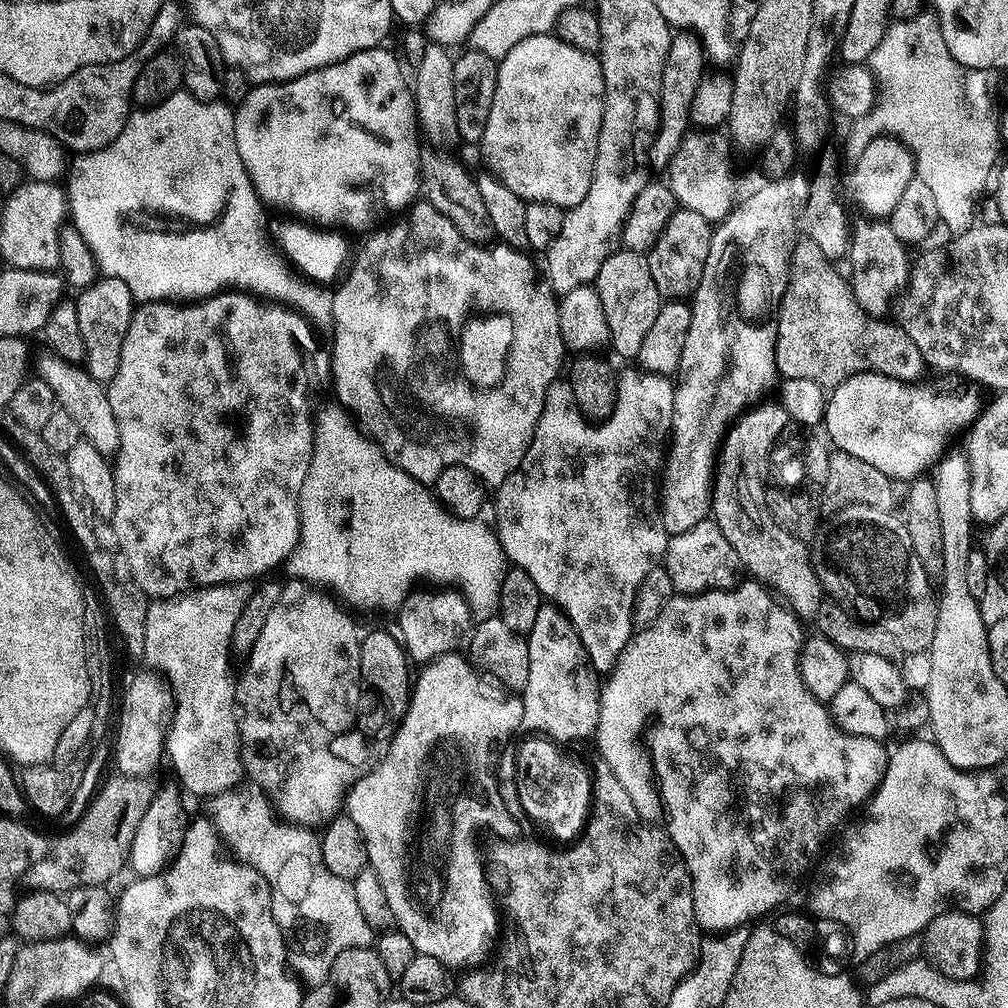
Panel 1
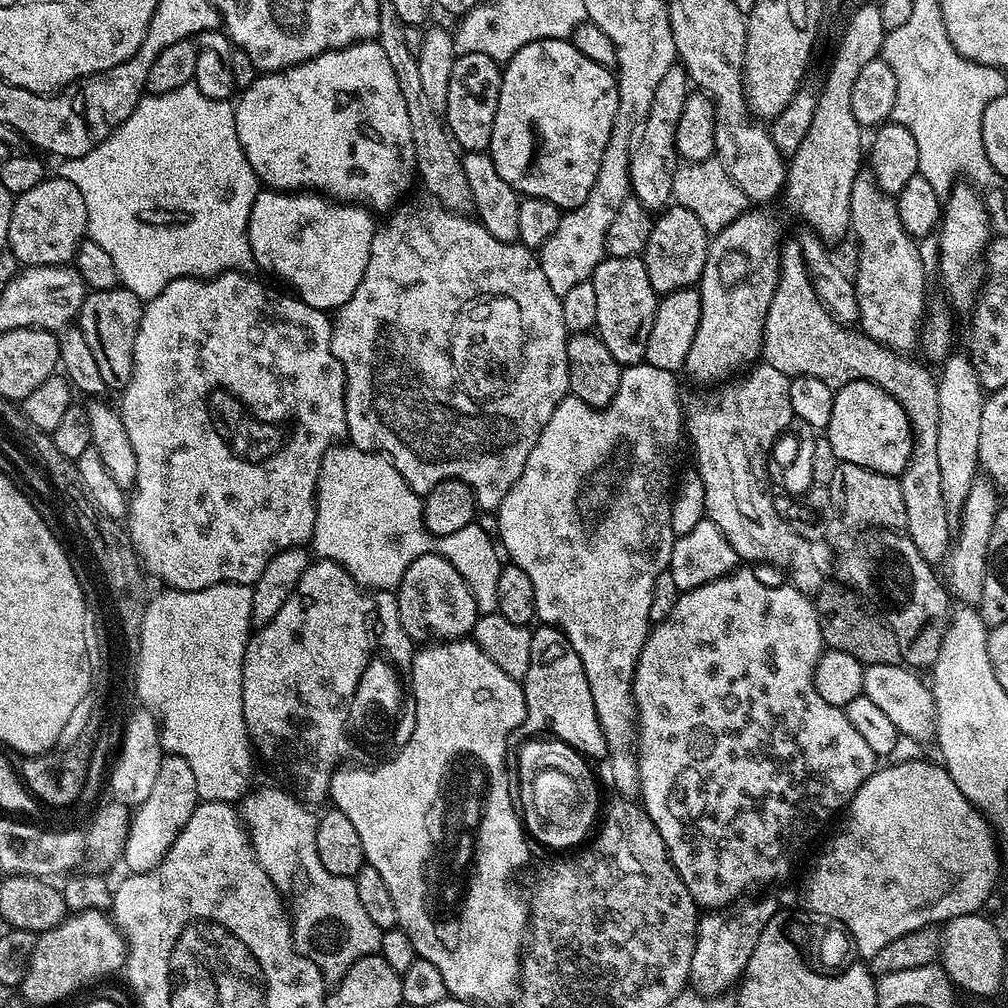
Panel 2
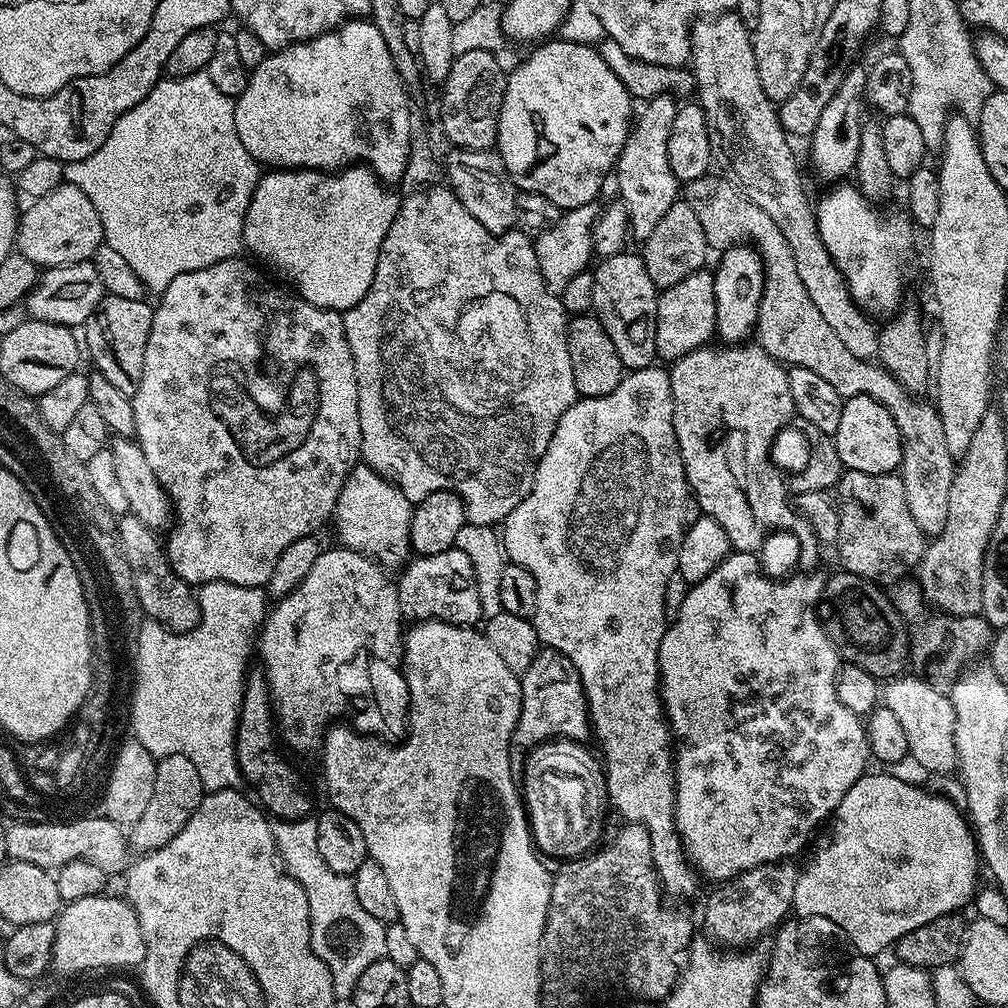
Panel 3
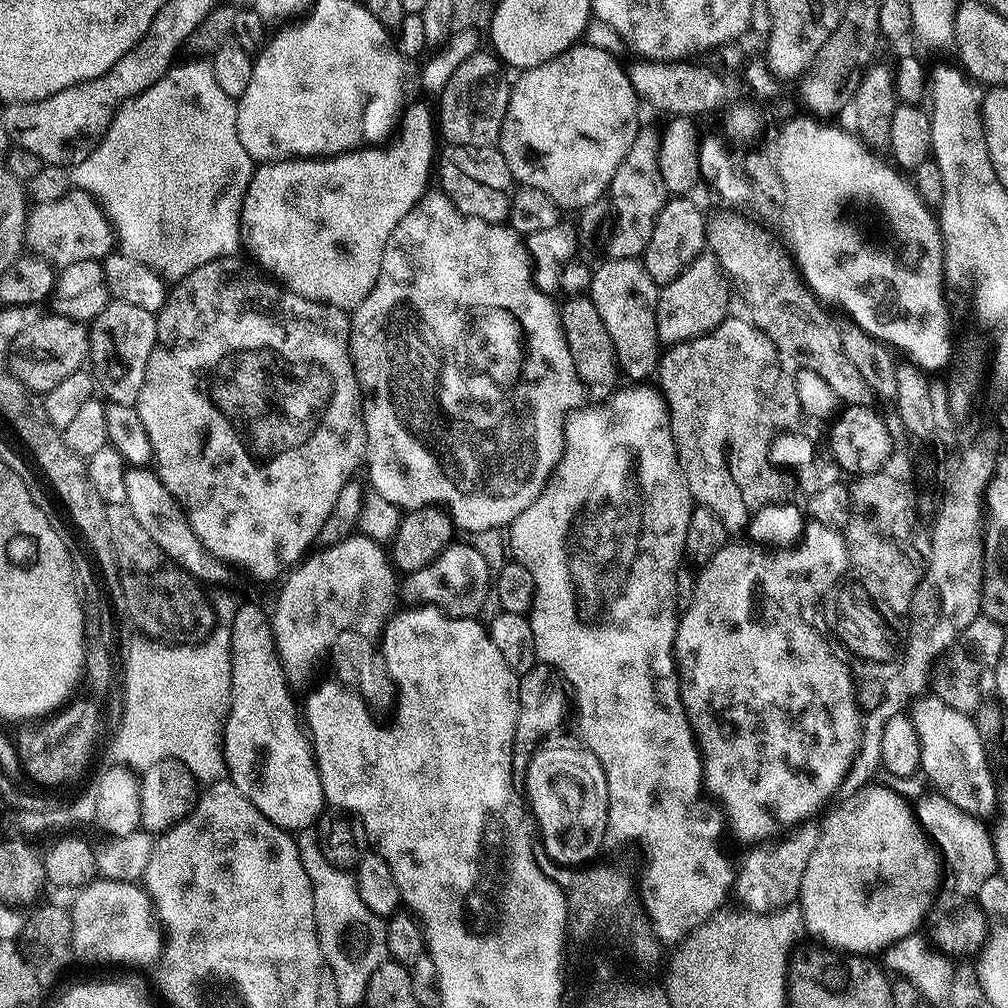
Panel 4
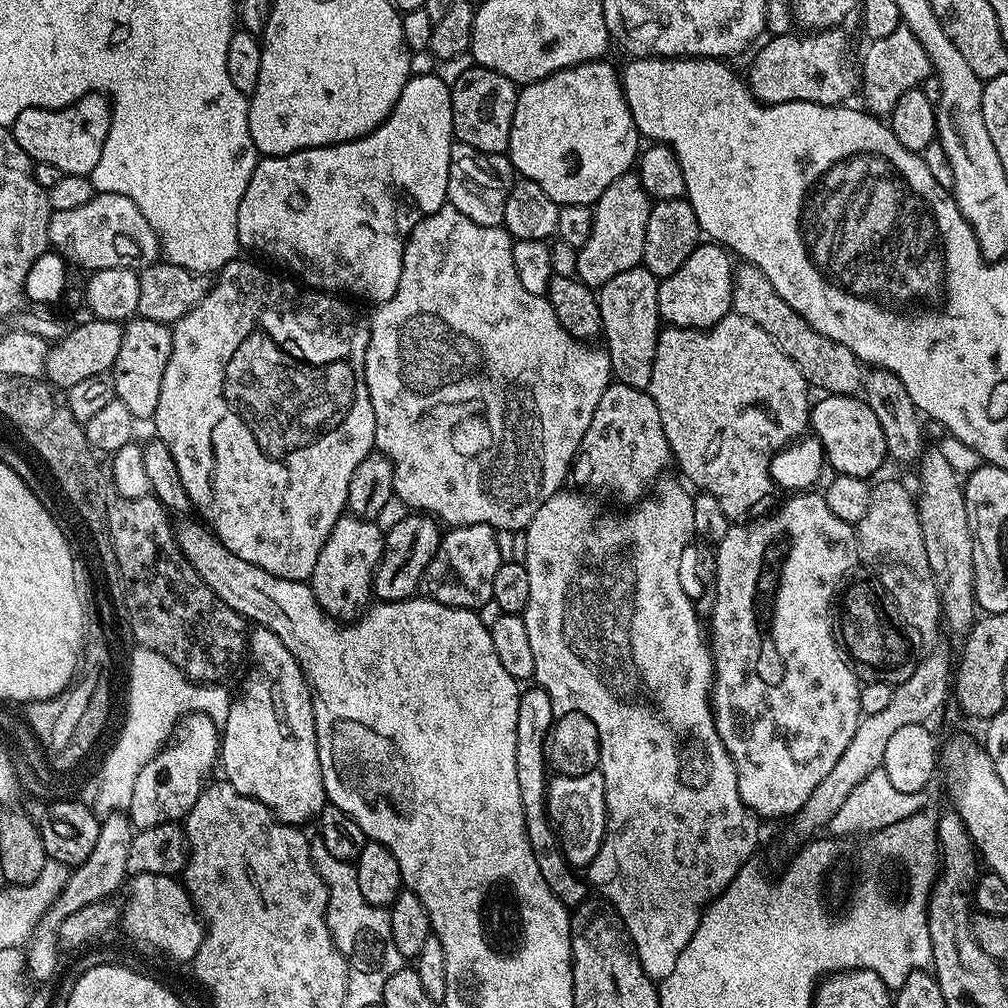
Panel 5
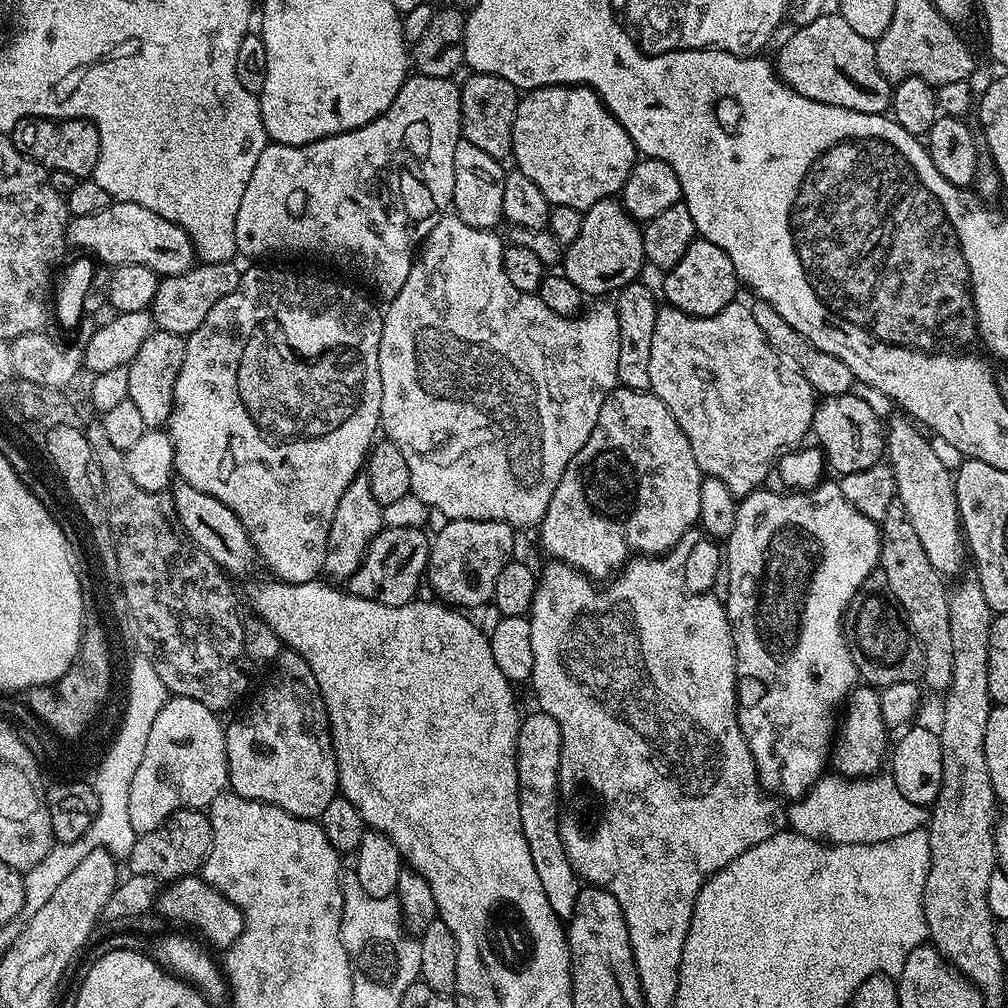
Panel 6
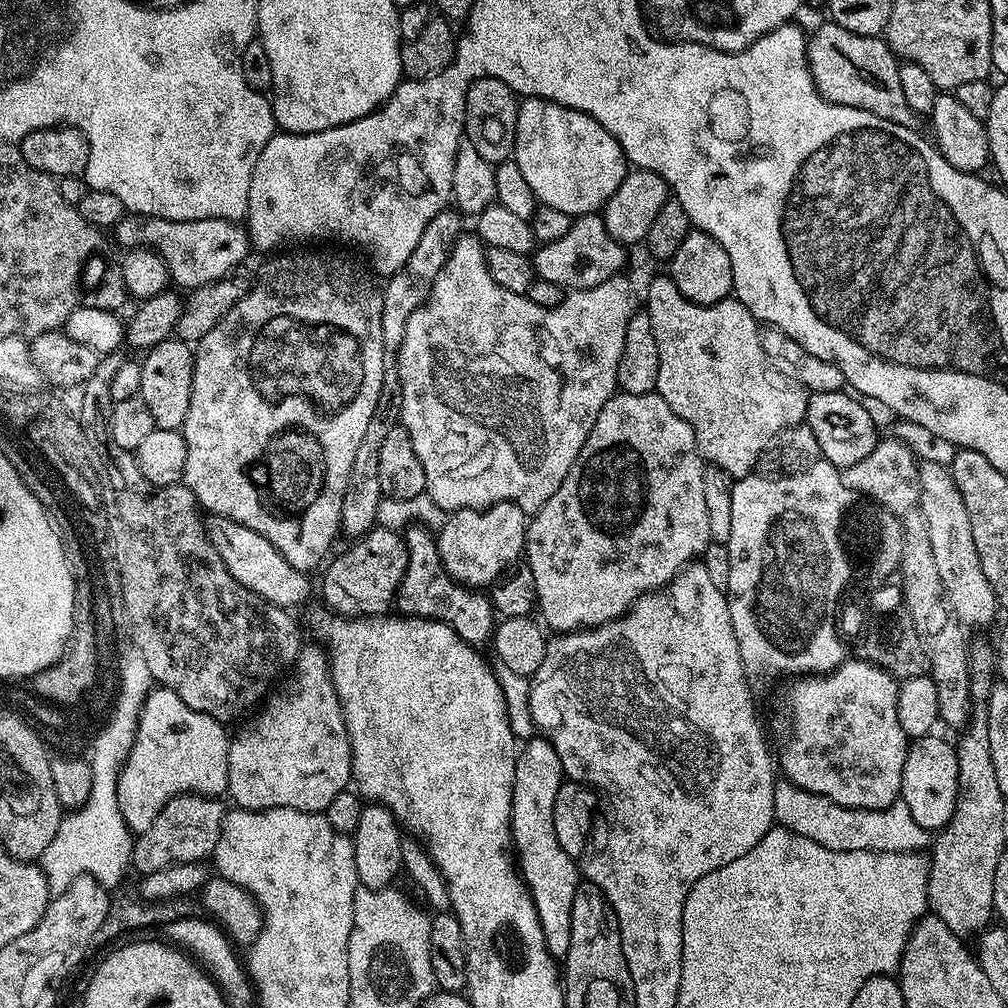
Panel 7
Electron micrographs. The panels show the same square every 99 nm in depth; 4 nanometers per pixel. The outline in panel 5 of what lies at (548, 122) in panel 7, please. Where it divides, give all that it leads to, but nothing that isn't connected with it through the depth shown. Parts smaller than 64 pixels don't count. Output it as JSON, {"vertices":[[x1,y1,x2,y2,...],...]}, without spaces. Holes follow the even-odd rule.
{"vertices":[[603,59,585,60,572,68,563,68,553,76,547,76,533,84,525,84,516,94,506,155,512,161,513,169,523,179,542,186,542,190,546,190,546,194,550,194,550,198,554,198,554,202,561,206,595,205,610,182,633,171,642,151,642,137,630,114,621,77,617,69,615,72,610,65,604,63,608,62]]}

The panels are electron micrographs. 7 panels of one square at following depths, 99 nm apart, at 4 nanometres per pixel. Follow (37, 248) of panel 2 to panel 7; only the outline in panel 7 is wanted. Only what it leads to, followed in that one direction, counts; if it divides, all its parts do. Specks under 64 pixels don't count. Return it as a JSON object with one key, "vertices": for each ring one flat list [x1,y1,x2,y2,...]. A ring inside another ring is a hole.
{"vertices":[[128,214,117,222,114,235,121,249,153,248,166,262,171,283,183,290,201,288,215,280,231,277,250,251,247,227,235,220,167,220]]}

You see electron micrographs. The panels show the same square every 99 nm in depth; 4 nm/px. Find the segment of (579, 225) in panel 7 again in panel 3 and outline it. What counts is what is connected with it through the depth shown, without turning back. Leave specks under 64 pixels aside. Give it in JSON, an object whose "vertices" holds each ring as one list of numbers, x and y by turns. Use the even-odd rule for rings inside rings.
{"vertices":[[672,94,659,95,648,100,641,112,639,109,624,143,624,149,616,159,614,180,616,176,616,184,620,187,618,196,624,201,628,211,631,235,635,239,637,236,637,241,640,242,654,234,654,226,658,226,658,221,666,215,666,210,670,210,670,206,678,199,678,181,674,170,670,170,668,157,670,134,674,130,677,107,677,97]]}

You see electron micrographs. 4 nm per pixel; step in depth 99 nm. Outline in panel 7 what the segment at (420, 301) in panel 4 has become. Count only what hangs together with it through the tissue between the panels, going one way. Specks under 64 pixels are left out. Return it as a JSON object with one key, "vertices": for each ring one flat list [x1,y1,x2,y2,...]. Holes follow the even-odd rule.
{"vertices":[[464,234,457,239,456,243,452,246,451,252,448,254,448,261,442,265,439,274,434,278,432,289,426,298,426,302,422,306,418,306,418,310,414,310,414,314,410,314,410,322,406,322,406,334,402,334,402,342,394,352,394,356,396,356,394,371,402,386,402,406,400,407,399,423,403,425,405,431,408,432,410,442,413,443,414,453,417,454,418,460,422,464,422,470,425,471,426,494,436,503,437,509,444,511,445,508,445,513,451,514,463,508,483,508,490,504,497,504,498,502,506,502,509,500,510,503,517,504,525,514,534,514,539,508,546,506,546,502,550,502,550,494,554,494,554,490,558,490,558,486,562,486,566,474,570,474,570,466,574,466,574,462,578,458,582,446,586,446,586,438,590,438,590,430,594,430,594,422,598,422,598,414,602,414,602,406,606,406,608,399,616,395,618,391,616,387,618,358,622,358,622,342,626,338,626,328,630,326,630,318,638,310,638,304,636,304,636,288,626,277,627,275,621,274,610,278,606,282,602,282,598,286,578,288,569,291,561,304,553,308,538,306,534,302,530,302,527,295,514,294,510,290,498,286,498,282,494,282,494,278,490,278,490,270,488,269,486,259,486,248,485,245,481,244,479,236,475,234,469,234,469,236,467,236,467,234]]}

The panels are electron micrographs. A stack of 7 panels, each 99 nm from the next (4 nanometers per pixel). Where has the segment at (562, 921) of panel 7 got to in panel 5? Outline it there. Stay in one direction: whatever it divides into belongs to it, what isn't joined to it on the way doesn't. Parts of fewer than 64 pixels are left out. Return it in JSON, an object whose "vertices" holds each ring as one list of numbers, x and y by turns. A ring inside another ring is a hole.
{"vertices":[[528,686,520,693,518,706,518,730,514,746,514,774,518,776,518,794,522,794,522,814,526,822,526,834,530,842,530,850,534,850,534,862,538,862,538,870,542,870,542,878,546,878,546,886,568,907,575,910,589,899,590,888,583,879,579,880,564,857,558,843,558,833,545,807,549,777,546,773,545,744,551,730,554,713,552,703,539,686]]}

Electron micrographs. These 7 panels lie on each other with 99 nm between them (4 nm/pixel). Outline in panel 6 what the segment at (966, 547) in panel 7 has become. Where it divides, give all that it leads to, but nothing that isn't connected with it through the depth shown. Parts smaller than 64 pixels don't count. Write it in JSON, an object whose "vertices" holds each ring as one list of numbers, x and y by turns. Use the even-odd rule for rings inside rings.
{"vertices":[[900,414,886,424,886,463,894,474,896,500,899,507,900,504,904,507,901,509,910,526,914,526,914,534,918,534,930,566,941,577,949,578,966,562,966,541,960,526,953,473,935,456,932,440,911,419]]}

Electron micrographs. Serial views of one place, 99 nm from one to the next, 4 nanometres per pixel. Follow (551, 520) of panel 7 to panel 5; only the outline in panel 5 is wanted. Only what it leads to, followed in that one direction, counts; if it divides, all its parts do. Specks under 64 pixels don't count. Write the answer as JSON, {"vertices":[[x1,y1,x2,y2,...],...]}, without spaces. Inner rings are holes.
{"vertices":[[612,382,602,394,590,426,586,426,586,434,572,462,570,480,577,484,573,484,577,489,592,494,609,492,618,503,631,506,645,499,644,491,647,488,649,491,665,475,664,467,673,460,654,398,643,388]]}

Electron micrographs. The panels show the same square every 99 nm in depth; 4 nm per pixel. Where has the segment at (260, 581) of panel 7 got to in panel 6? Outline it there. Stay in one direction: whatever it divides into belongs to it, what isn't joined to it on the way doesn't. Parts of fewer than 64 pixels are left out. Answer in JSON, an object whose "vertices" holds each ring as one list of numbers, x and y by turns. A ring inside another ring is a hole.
{"vertices":[[179,478,173,479,170,491,176,511,176,523,203,552,210,554,212,561,224,569,225,573,231,574,233,577,235,577,234,575,244,576,255,564,258,564,252,540,242,526,238,514,234,514,234,510,230,510,230,506,218,502,218,498,208,496,202,490,190,486,190,482]]}

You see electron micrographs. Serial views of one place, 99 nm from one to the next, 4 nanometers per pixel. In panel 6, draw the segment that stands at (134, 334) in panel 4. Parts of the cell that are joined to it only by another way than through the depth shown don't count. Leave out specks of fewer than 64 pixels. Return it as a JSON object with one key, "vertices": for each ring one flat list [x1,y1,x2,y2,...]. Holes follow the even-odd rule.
{"vertices":[[153,330,127,366,129,370,127,400,134,402,134,406,140,411,145,429,163,429,172,417,174,386,178,380,178,370,182,370,184,361,184,341,185,337]]}

